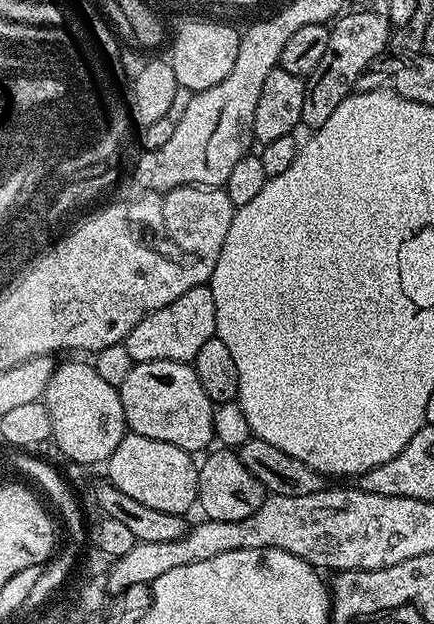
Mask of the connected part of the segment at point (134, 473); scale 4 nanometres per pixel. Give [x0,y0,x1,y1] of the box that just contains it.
[105,432,199,515]

